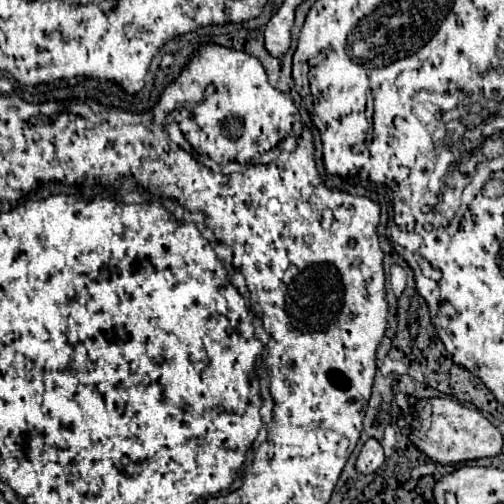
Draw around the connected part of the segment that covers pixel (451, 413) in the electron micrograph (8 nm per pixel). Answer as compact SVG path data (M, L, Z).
M432 397L430 399L430 425L426 431L410 431L410 441L428 455L432 461L450 465L460 461L474 461L482 457L494 457L502 449L502 435L500 431L478 411L464 407L454 399Z

